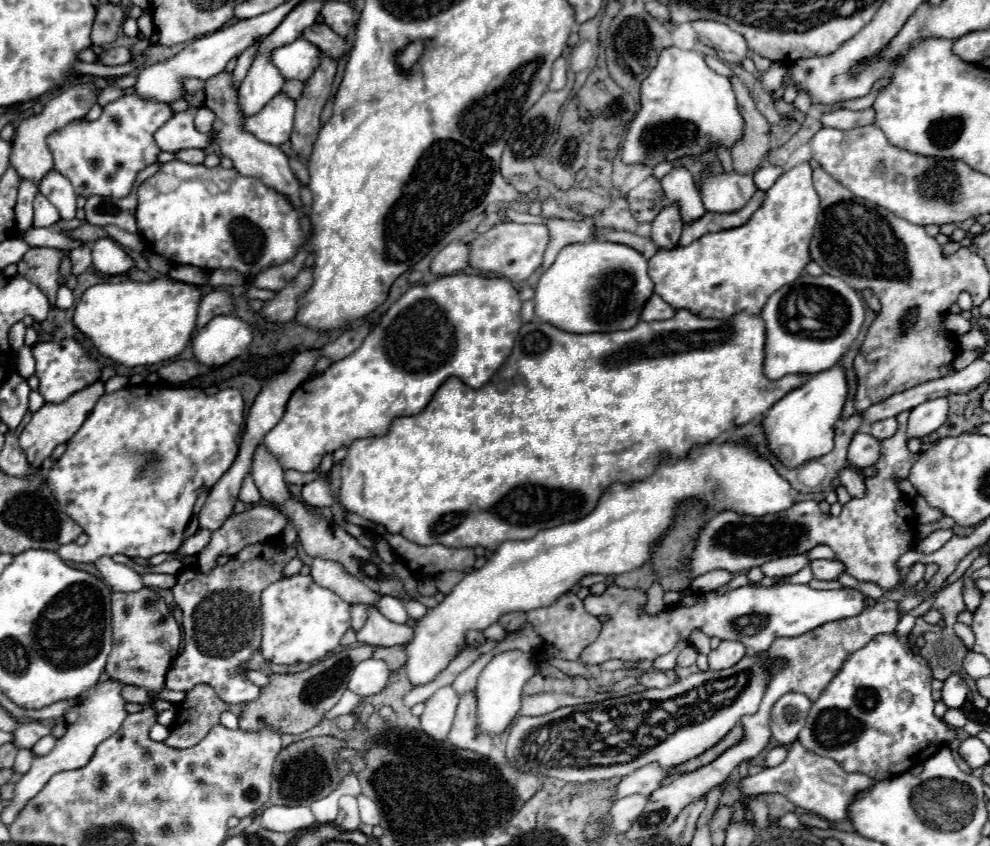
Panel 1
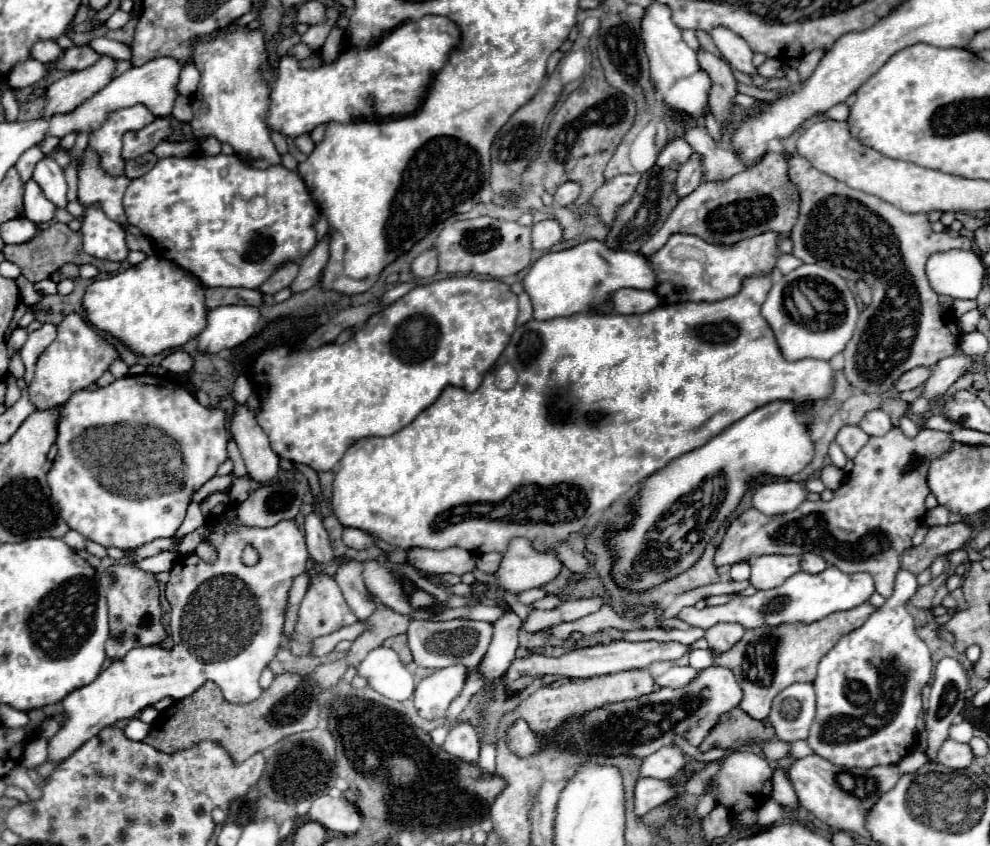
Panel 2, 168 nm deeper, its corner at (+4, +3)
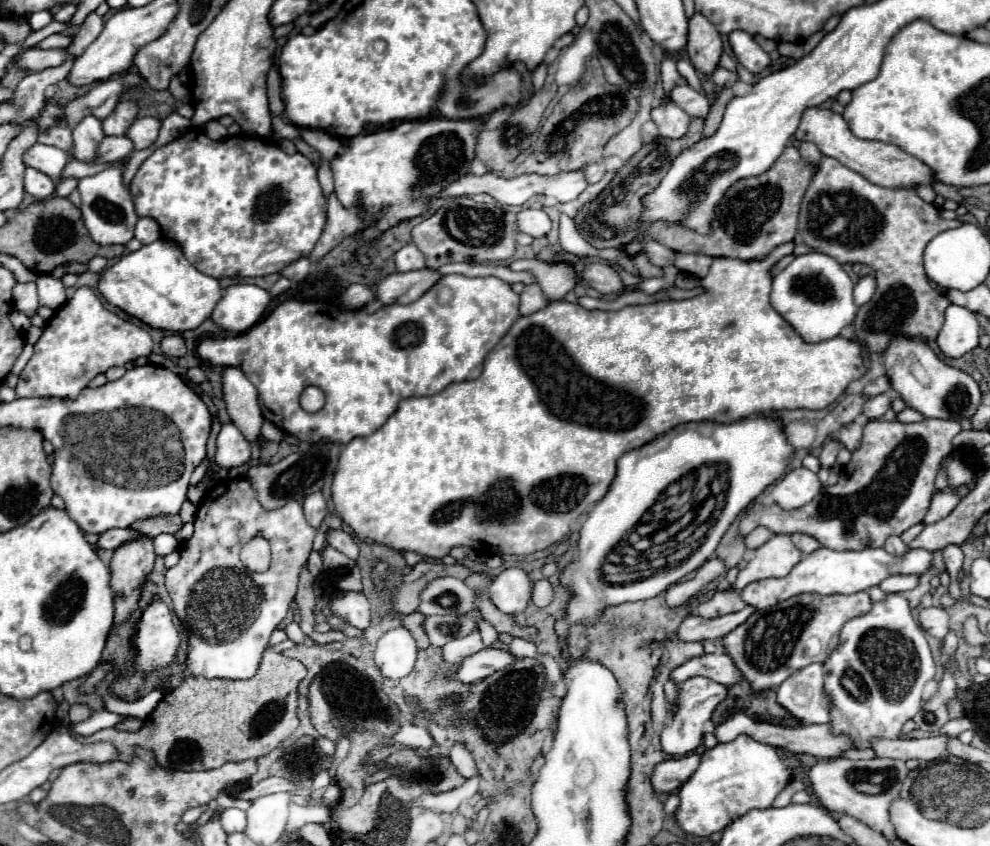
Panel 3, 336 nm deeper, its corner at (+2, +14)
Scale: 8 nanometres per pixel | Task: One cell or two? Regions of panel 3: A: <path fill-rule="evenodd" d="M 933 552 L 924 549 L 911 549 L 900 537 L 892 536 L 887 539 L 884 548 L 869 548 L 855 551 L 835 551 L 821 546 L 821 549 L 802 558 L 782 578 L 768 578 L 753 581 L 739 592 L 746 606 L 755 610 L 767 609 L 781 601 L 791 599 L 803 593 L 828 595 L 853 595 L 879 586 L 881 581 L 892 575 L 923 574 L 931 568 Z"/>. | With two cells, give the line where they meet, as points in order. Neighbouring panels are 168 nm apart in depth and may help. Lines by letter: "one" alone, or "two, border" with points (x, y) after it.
A: two, border (883, 549), (889, 554), (899, 557), (907, 549)

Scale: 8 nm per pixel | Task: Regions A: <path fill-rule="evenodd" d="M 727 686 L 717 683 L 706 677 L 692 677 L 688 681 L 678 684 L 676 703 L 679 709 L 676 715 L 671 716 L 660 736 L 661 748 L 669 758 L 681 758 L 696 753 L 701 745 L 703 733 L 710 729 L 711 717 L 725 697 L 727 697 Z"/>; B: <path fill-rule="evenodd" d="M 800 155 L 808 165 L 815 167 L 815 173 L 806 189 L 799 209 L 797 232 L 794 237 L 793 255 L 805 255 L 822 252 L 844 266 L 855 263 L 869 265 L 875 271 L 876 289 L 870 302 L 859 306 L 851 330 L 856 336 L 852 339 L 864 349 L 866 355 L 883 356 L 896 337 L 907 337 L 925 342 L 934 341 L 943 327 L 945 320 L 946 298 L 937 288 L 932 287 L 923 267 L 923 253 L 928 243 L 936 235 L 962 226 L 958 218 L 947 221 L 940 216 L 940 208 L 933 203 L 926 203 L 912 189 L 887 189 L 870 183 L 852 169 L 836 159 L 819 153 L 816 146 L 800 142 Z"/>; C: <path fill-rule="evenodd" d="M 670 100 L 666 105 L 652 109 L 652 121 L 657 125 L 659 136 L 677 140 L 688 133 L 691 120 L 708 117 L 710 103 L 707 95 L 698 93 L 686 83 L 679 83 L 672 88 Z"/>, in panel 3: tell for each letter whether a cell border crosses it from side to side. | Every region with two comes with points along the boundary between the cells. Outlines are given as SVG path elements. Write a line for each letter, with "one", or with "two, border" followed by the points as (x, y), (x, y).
A: one
B: one
C: two, border (670, 100), (677, 104), (691, 119)

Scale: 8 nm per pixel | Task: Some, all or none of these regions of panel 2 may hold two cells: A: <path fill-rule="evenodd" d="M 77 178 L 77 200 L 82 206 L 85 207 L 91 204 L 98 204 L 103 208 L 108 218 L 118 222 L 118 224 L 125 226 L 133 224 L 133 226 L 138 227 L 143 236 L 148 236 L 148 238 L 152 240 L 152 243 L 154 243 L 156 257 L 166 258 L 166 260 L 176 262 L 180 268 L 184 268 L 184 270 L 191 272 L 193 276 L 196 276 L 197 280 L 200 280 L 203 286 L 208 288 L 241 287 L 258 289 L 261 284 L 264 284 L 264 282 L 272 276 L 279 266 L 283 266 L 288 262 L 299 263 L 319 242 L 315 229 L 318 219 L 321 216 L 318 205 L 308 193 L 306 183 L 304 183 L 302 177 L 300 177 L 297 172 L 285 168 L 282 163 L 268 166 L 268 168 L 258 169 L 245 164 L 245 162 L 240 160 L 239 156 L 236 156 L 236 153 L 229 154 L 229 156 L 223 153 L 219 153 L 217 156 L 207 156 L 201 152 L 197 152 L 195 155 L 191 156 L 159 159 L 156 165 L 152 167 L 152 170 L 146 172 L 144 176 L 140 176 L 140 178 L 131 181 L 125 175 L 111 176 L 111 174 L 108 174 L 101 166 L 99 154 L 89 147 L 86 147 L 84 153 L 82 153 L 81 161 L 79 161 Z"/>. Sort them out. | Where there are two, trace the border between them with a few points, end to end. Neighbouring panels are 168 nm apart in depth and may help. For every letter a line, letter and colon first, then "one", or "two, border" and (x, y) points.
A: two, border (131, 181), (126, 186), (122, 196), (122, 207), (127, 224)

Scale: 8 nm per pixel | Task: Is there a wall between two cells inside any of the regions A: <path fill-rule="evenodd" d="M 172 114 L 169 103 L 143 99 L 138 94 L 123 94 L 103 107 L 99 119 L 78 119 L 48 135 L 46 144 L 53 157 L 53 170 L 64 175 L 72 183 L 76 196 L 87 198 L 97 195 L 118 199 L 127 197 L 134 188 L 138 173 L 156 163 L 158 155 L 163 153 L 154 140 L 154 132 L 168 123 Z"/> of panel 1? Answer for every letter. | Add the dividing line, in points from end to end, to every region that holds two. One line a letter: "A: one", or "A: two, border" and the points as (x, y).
A: one

